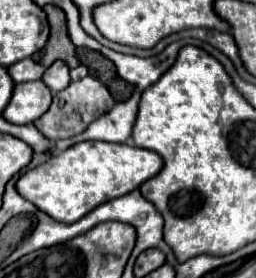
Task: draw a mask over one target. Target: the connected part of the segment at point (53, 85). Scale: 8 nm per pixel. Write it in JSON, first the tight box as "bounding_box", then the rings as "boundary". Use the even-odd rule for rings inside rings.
{"bounding_box":[43,60,71,92],"boundary":[[[59,60],[59,62],[53,62],[45,74],[43,74],[43,82],[51,88],[51,92],[59,92],[63,88],[67,88],[67,84],[71,84],[71,76],[69,76],[69,66]]]}

